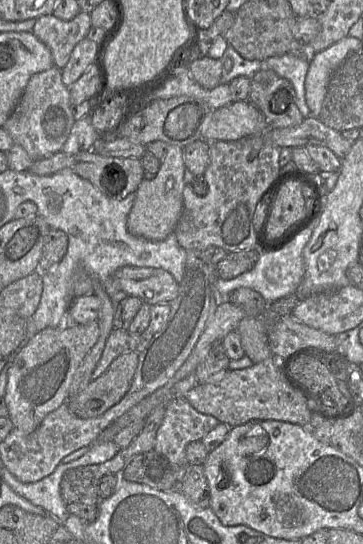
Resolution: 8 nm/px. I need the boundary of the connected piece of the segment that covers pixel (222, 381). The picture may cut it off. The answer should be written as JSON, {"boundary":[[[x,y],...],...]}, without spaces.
{"boundary":[[[273,355],[249,368],[227,369],[220,372],[206,382],[198,383],[185,398],[198,412],[211,415],[230,427],[243,425],[252,420],[276,420],[309,427],[313,414],[304,393],[287,378],[280,366],[280,361]]]}

